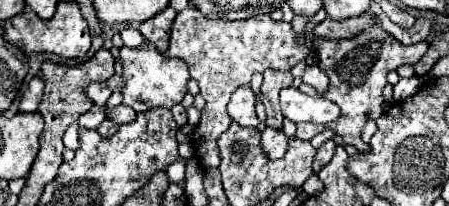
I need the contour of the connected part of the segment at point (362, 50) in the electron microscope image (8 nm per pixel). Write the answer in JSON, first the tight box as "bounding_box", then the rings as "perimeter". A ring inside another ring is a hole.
{"bounding_box":[295,30,429,152],"perimeter":[[[365,30],[363,34],[343,42],[321,40],[317,44],[319,68],[329,76],[329,88],[321,96],[331,102],[337,102],[337,106],[341,108],[341,116],[337,122],[331,122],[326,126],[313,122],[298,123],[295,138],[311,140],[315,134],[329,128],[343,138],[343,144],[351,144],[359,152],[369,152],[369,144],[361,140],[361,132],[367,120],[377,120],[383,114],[381,104],[383,104],[383,88],[387,84],[387,72],[397,70],[401,64],[417,64],[421,56],[427,52],[427,48],[429,48],[427,42],[405,46],[383,30]]]}

